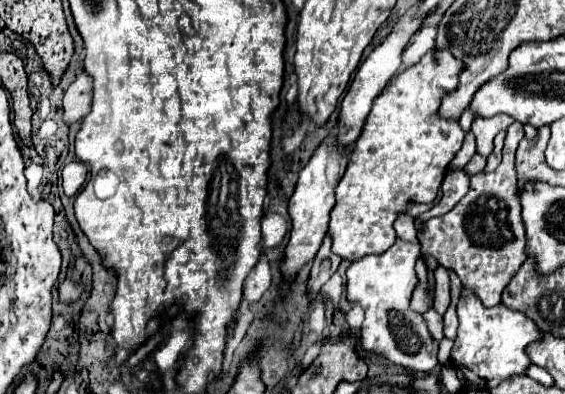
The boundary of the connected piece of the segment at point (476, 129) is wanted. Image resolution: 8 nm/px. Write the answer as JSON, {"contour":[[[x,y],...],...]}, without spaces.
{"contour":[[[498,114],[494,118],[476,118],[471,126],[476,141],[476,152],[482,156],[490,156],[490,152],[494,148],[494,136],[502,128],[506,130],[506,126],[510,126],[512,122],[514,122],[514,118],[510,118],[506,114]]]}

